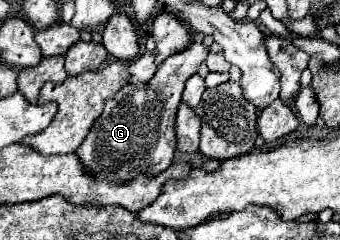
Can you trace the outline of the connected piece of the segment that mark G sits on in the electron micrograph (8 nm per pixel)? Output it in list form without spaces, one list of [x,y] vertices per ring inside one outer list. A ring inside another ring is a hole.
[[[192,42],[186,50],[164,60],[148,84],[128,84],[108,100],[104,112],[76,150],[86,170],[110,174],[112,180],[132,180],[140,172],[158,174],[166,170],[176,150],[174,120],[176,108],[182,102],[184,82],[198,72],[206,56],[208,48],[202,42]]]

